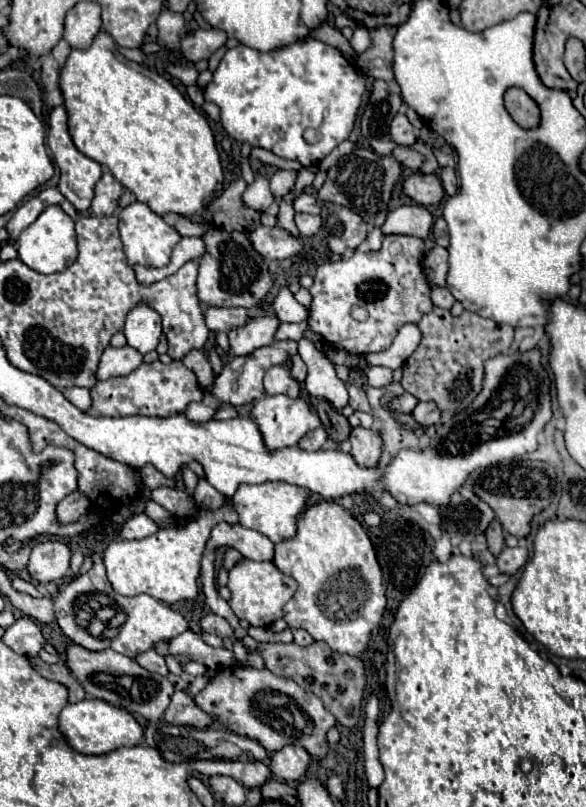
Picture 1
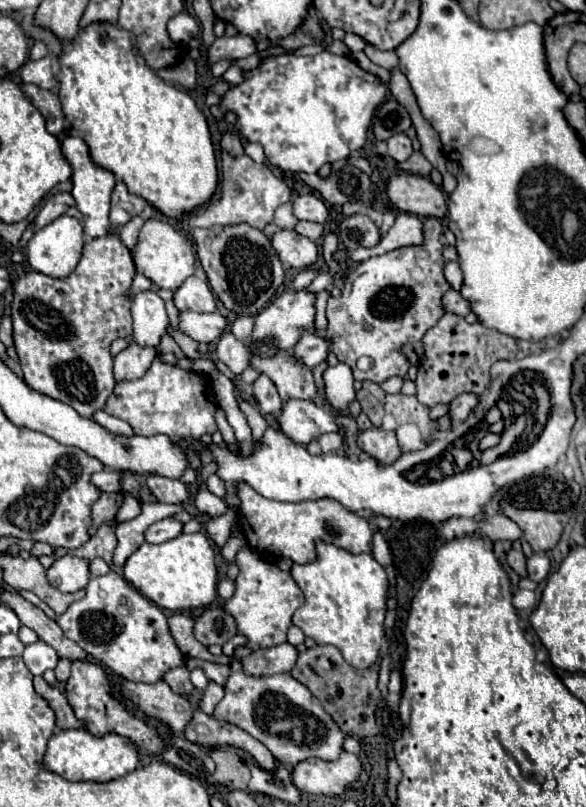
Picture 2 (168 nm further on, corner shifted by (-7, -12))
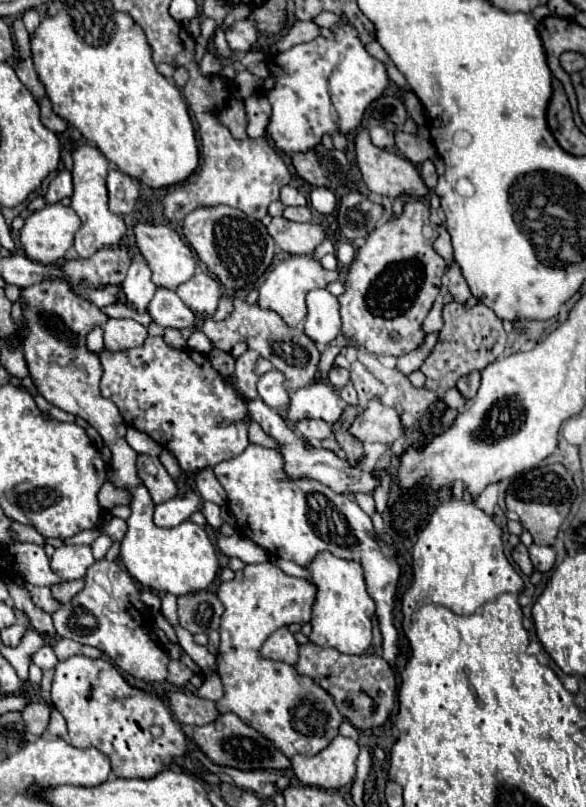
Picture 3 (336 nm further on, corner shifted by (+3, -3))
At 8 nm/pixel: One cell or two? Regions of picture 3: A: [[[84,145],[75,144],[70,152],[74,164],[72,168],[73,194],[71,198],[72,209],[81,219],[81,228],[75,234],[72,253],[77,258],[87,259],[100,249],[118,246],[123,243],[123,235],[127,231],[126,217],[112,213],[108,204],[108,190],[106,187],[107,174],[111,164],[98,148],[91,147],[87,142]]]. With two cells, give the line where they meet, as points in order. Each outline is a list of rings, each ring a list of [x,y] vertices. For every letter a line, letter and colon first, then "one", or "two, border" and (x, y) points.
A: one

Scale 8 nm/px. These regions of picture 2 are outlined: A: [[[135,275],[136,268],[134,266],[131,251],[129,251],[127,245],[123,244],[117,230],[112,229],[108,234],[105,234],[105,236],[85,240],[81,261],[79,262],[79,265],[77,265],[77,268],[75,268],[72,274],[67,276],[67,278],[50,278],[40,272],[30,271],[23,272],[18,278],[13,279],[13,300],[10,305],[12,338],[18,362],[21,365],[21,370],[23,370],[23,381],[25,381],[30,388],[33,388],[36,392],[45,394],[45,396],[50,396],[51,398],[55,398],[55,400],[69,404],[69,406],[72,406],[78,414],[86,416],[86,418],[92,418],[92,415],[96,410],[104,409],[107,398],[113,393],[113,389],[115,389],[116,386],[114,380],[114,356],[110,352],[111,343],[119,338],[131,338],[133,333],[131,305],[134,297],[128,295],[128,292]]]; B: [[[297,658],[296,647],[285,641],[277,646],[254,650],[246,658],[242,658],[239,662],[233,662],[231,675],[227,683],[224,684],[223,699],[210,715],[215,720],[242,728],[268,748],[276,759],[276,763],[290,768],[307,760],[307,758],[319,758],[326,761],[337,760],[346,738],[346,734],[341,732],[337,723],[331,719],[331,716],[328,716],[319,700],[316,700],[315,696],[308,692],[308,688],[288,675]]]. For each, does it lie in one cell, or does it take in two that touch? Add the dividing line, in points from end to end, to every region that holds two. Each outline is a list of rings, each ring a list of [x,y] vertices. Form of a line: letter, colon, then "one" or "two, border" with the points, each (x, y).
A: one
B: two, border (239, 662), (241, 670), (247, 675), (287, 675)

